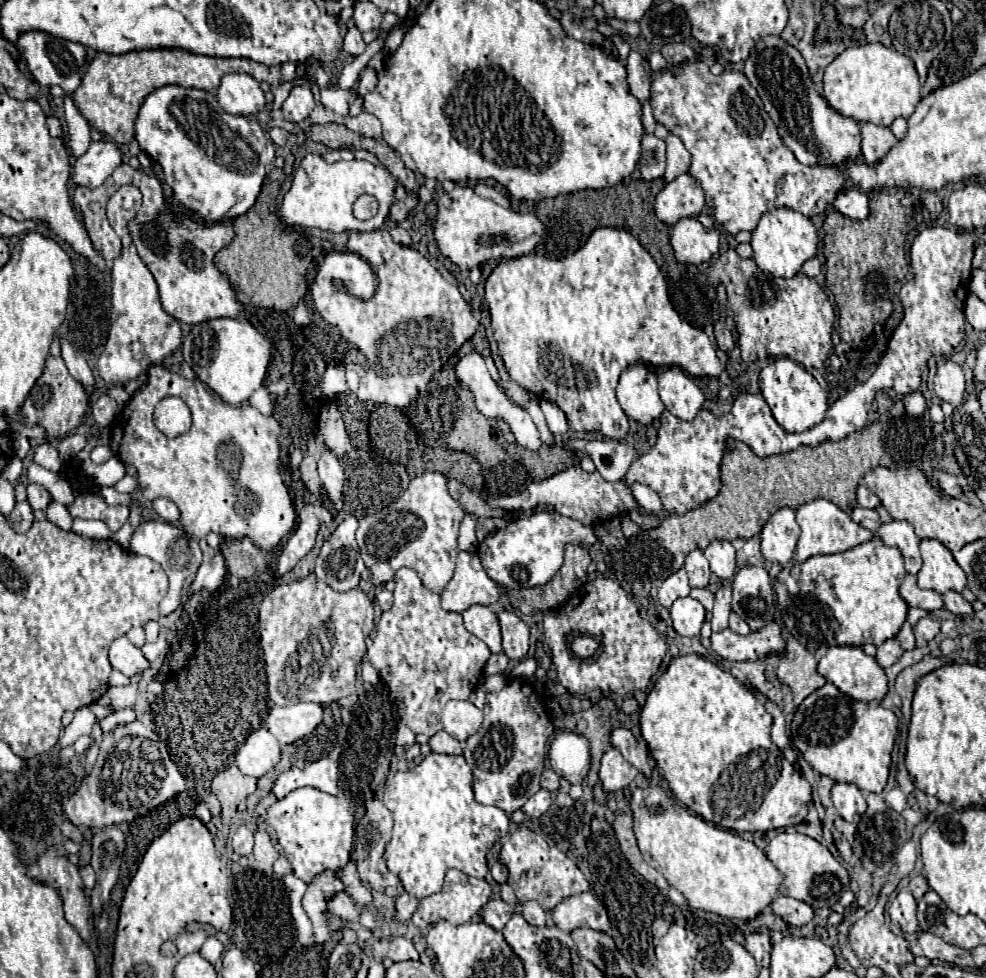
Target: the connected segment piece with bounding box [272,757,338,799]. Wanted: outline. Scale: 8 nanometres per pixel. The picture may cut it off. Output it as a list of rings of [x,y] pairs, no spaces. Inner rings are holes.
[[[322,757],[306,765],[304,769],[290,769],[276,779],[276,785],[272,791],[278,799],[282,799],[298,787],[316,787],[324,793],[336,795],[338,793],[338,765],[332,759]]]

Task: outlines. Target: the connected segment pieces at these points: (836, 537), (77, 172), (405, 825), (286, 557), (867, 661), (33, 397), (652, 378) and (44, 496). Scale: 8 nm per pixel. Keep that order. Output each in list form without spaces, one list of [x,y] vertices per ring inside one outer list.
[[[816,499],[816,501],[800,505],[796,509],[796,521],[798,521],[802,533],[798,539],[796,553],[794,553],[794,563],[804,563],[808,557],[814,557],[814,555],[842,553],[842,551],[848,551],[874,537],[868,529],[854,523],[852,517],[848,513],[844,513],[838,505],[834,505],[832,501],[826,501],[826,499]]]
[[[96,141],[82,157],[76,159],[72,167],[72,181],[74,185],[94,189],[102,185],[120,163],[120,149],[114,143]]]
[[[430,753],[410,771],[398,771],[386,781],[382,801],[394,817],[392,839],[386,845],[384,861],[416,899],[438,893],[448,869],[484,879],[488,875],[486,853],[508,833],[510,825],[502,809],[480,805],[474,799],[472,769],[462,755]]]
[[[306,503],[298,513],[298,523],[278,555],[278,575],[284,577],[312,547],[318,527],[334,519],[334,515],[320,503]]]
[[[836,645],[826,651],[826,655],[818,663],[818,673],[832,681],[844,695],[870,703],[870,701],[882,701],[884,695],[888,693],[888,681],[884,669],[876,663],[874,657],[866,655],[862,647],[854,645]]]
[[[48,357],[46,361],[48,361],[48,365],[46,365],[42,377],[36,381],[36,389],[30,391],[30,395],[26,397],[20,411],[30,423],[44,427],[48,435],[62,439],[68,433],[76,431],[76,427],[80,427],[80,423],[84,421],[84,417],[88,413],[88,395],[86,395],[86,389],[82,387],[82,383],[78,383],[68,373],[62,357]]]
[[[630,365],[620,375],[616,395],[624,413],[638,423],[648,425],[664,411],[664,403],[656,389],[656,375],[646,365]]]
[[[34,483],[28,485],[28,503],[30,503],[32,509],[42,509],[42,511],[44,511],[52,501],[54,501],[54,499],[52,499],[52,495],[48,493],[46,487],[34,485]]]

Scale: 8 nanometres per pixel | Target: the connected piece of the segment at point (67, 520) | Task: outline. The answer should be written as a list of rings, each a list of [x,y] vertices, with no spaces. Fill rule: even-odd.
[[[52,503],[48,509],[46,509],[46,515],[52,523],[56,523],[58,527],[62,527],[64,531],[70,531],[72,529],[73,519],[70,517],[70,513],[67,507],[60,505],[60,503]]]

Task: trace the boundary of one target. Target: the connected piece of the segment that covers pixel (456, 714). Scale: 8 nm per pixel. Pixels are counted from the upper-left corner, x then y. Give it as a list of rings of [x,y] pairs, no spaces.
[[[448,701],[442,711],[444,731],[460,743],[474,735],[482,725],[482,711],[470,701]]]

